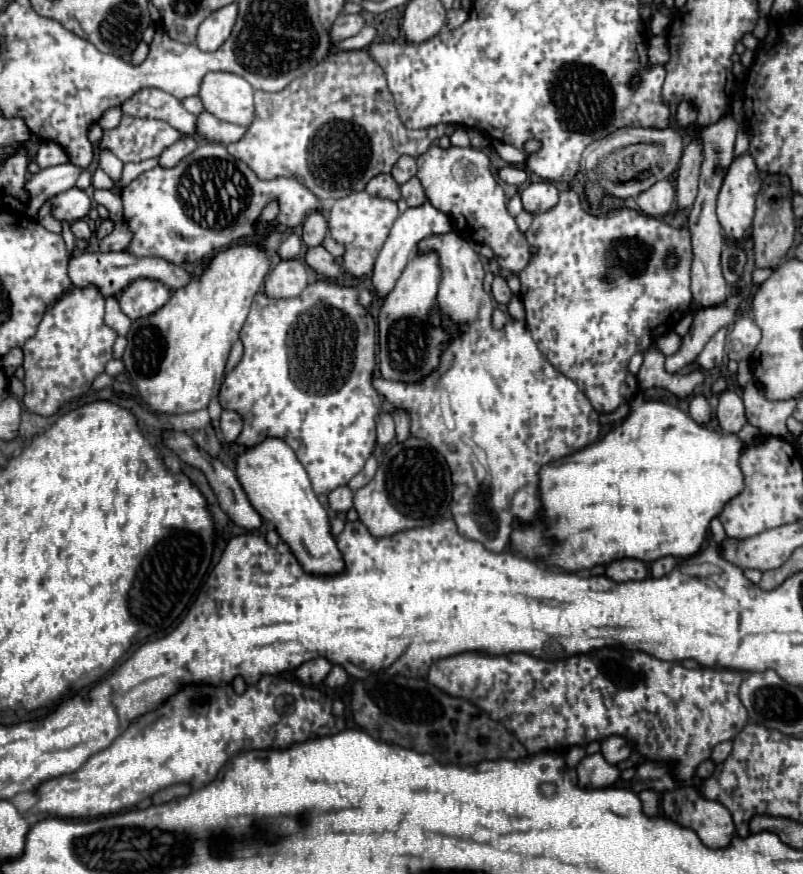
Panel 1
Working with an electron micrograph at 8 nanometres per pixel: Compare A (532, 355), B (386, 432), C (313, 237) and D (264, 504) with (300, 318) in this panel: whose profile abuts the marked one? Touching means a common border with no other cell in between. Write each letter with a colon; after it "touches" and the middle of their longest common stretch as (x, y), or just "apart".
A: touches (375, 389)
B: touches (375, 427)
C: apart
D: touches (293, 452)

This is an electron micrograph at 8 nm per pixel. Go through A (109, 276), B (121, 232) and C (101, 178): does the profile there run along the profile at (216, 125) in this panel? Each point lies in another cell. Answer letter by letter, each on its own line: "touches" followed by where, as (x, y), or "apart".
A: apart
B: apart
C: apart

